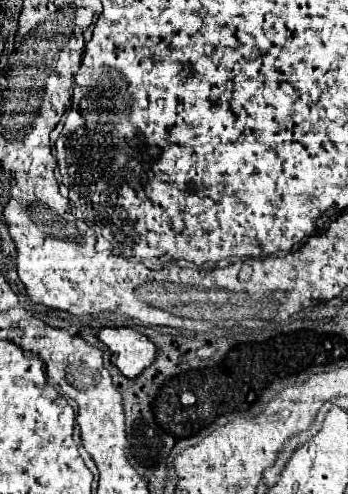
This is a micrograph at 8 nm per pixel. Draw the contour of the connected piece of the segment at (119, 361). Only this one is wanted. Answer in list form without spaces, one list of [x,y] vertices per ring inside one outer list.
[[[129,327],[101,329],[99,339],[111,349],[113,365],[127,379],[141,375],[157,357],[157,347],[143,333]]]

